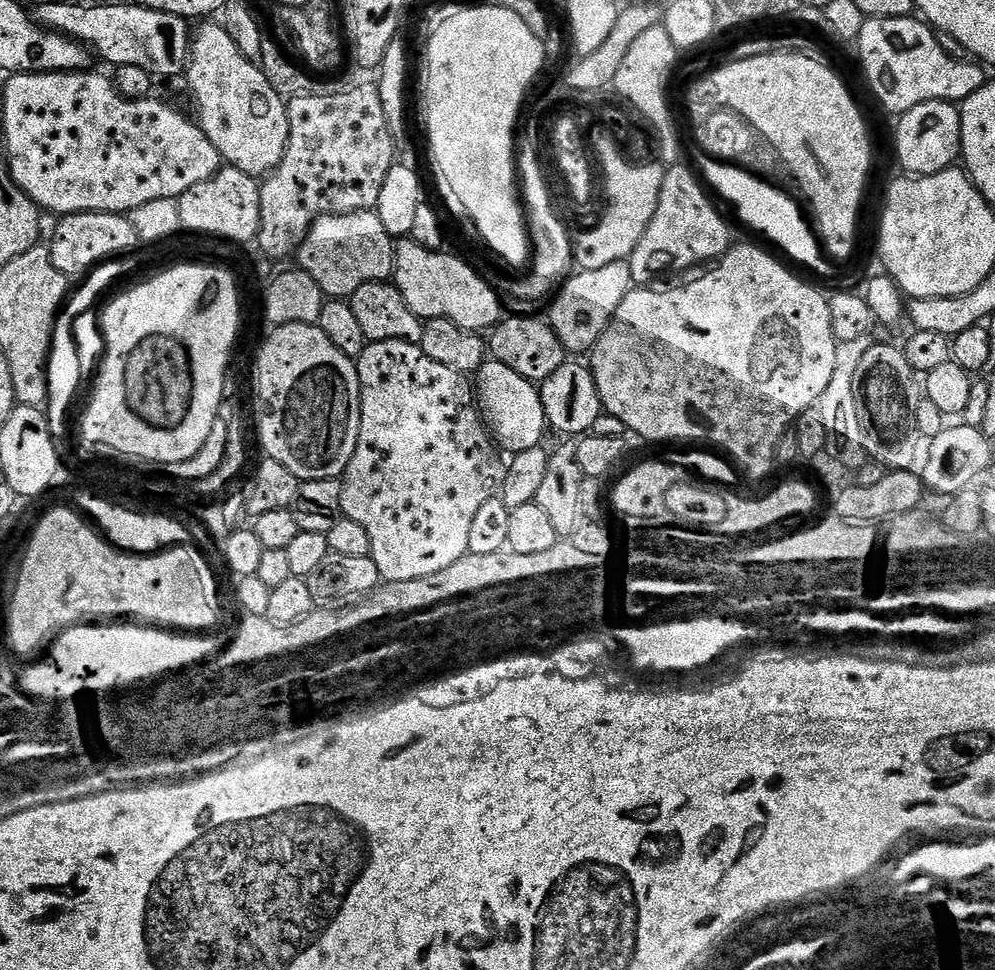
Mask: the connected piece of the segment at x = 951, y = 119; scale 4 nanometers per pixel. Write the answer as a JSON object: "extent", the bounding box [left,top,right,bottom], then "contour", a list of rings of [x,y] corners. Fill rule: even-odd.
{"extent":[896,100,961,176],"contour":[[[927,100],[903,113],[896,124],[896,156],[912,176],[929,176],[953,167],[961,159],[960,110],[946,100]]]}

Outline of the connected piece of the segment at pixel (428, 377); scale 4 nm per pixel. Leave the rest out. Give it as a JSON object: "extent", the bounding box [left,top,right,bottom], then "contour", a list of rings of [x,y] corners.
{"extent":[342,340,505,582],"contour":[[[378,340],[369,343],[356,360],[356,369],[360,379],[360,429],[358,446],[342,477],[342,513],[347,519],[358,522],[358,526],[365,528],[366,534],[370,534],[371,558],[378,566],[381,581],[410,582],[410,578],[438,574],[438,570],[446,570],[446,566],[454,566],[454,562],[468,555],[470,526],[474,523],[477,510],[490,502],[504,487],[505,457],[498,451],[480,418],[469,377],[465,373],[450,370],[450,366],[442,366],[442,362],[434,362],[434,358],[425,354],[419,344],[412,344],[408,340]]]}

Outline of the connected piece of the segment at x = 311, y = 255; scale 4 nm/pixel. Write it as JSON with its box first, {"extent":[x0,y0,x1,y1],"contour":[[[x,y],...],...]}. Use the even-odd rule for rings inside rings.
{"extent":[298,211,394,298],"contour":[[[375,211],[320,216],[298,244],[299,271],[310,274],[328,298],[350,298],[358,286],[384,282],[394,272],[394,240]]]}

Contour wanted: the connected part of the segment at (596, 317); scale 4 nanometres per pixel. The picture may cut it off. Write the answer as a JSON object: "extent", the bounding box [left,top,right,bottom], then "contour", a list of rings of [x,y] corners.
{"extent":[550,260,633,353],"contour":[[[628,260],[610,262],[610,266],[602,266],[602,270],[580,270],[569,275],[551,301],[552,316],[550,315],[552,329],[558,334],[565,349],[569,353],[587,353],[595,348],[600,335],[607,330],[608,323],[614,318],[618,306],[622,306],[622,298],[626,298],[633,287],[632,265]]]}

